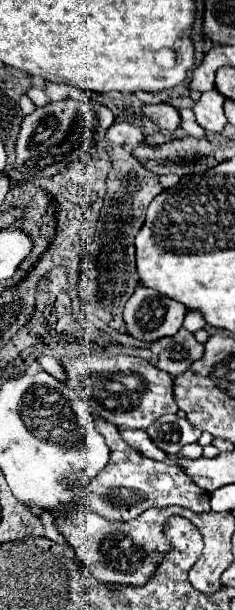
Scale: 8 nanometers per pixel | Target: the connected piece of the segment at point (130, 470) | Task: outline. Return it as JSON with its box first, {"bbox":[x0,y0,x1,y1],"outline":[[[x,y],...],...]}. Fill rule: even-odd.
{"bbox":[75,418,211,522],"outline":[[[95,418],[95,426],[97,426],[99,434],[103,434],[107,446],[111,448],[111,462],[97,474],[95,480],[79,486],[79,498],[75,498],[75,508],[95,512],[111,522],[133,520],[141,512],[145,512],[147,508],[153,508],[153,506],[177,504],[177,506],[191,508],[193,512],[211,510],[209,494],[199,490],[199,486],[195,486],[195,482],[191,482],[191,478],[187,478],[187,474],[183,474],[183,470],[179,470],[179,466],[175,466],[171,462],[157,462],[157,460],[145,458],[135,448],[127,446],[127,442],[123,442],[119,430],[107,420]]]}

